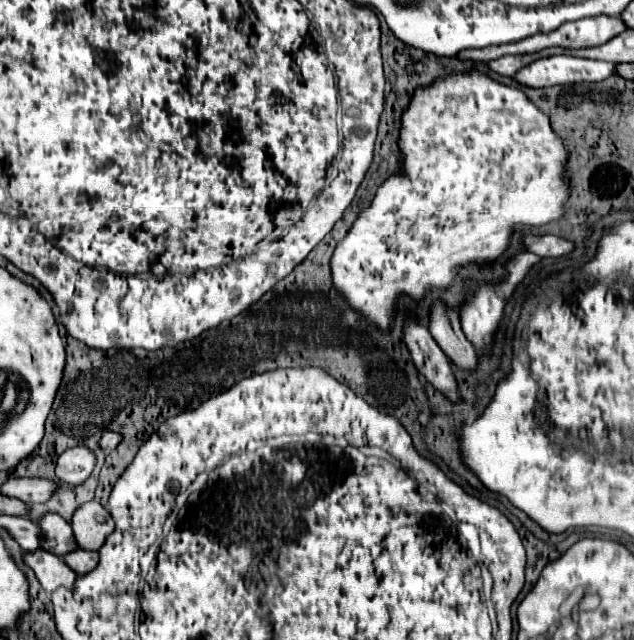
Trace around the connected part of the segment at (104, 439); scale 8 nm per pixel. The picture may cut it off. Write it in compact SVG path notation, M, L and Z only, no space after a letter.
M105 432L103 436L101 436L101 448L105 448L105 450L113 450L119 442L121 442L121 434L119 432Z

